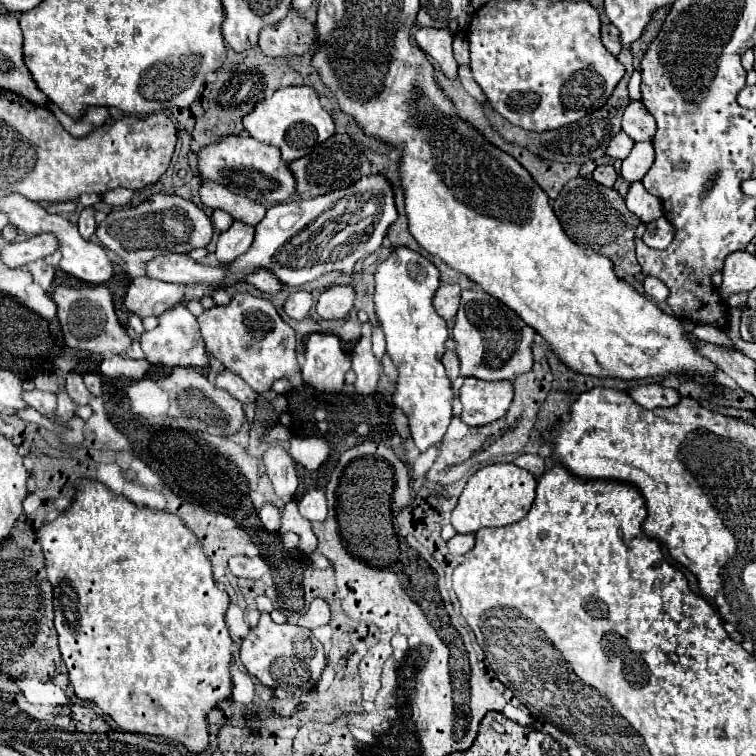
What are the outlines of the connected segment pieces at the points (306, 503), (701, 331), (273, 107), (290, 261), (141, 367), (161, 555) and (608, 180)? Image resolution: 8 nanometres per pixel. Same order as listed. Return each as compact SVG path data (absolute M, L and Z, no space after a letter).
M310 490L298 502L300 514L310 522L324 522L326 520L326 498L322 490Z
M696 324L692 334L704 342L712 342L712 344L726 344L726 346L732 346L732 342L728 340L726 334L722 334L716 326L710 326L710 324Z
M288 86L276 90L244 116L244 128L258 142L276 146L282 152L282 162L286 164L310 154L314 146L322 144L334 134L332 116L320 106L318 94L310 86Z
M378 174L362 178L348 190L334 190L324 198L274 204L256 226L252 248L230 264L234 274L228 286L232 286L240 274L248 274L248 270L256 266L268 266L288 286L300 286L332 270L352 272L360 258L370 256L382 246L386 230L396 216L392 188L386 178Z
M110 356L104 358L100 364L100 372L110 378L124 378L124 380L140 380L144 378L144 372L150 368L146 360L132 360L128 356Z
M82 478L82 486L76 488L74 502L54 520L44 524L38 530L38 540L44 552L44 568L46 576L54 588L54 624L58 632L58 644L62 658L70 672L70 682L74 686L74 692L80 700L90 700L96 706L102 708L104 714L114 714L114 722L120 730L140 732L140 734L154 734L154 736L166 736L182 742L190 752L200 752L208 746L208 732L206 732L206 714L220 702L230 696L230 646L232 638L228 634L228 628L224 624L224 612L228 606L228 594L220 588L216 588L216 582L212 578L210 560L202 552L202 546L198 544L198 538L194 532L190 532L176 514L166 510L152 510L146 506L136 506L128 498L114 494L108 486Z
M598 164L596 170L592 172L592 178L594 178L598 184L602 184L602 186L614 186L618 174L616 174L614 166L610 166L610 164Z

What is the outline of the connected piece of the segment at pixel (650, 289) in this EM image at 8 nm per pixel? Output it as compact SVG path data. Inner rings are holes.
M646 276L646 280L644 280L644 290L646 290L646 294L648 294L652 300L656 300L656 302L666 302L668 296L670 296L668 286L666 286L662 280L654 278L654 276Z

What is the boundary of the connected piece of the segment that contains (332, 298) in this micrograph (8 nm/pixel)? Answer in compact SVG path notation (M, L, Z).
M334 284L332 288L324 290L316 302L316 312L324 320L344 318L356 300L356 290L352 284Z

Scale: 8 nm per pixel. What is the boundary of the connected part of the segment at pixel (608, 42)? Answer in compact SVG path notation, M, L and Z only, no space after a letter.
M604 24L602 26L602 44L614 54L618 56L622 46L620 46L620 30L614 24Z

